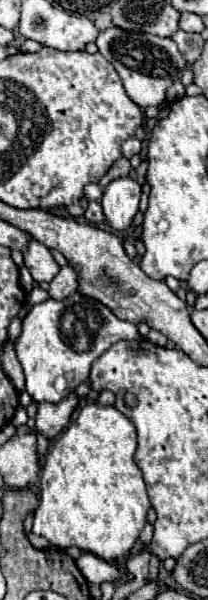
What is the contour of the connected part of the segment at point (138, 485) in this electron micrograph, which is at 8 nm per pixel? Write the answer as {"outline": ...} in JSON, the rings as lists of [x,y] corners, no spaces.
{"outline":[[[86,404],[46,454],[32,534],[44,536],[62,550],[78,546],[106,562],[128,554],[146,524],[150,508],[142,472],[134,464],[134,452],[134,424],[114,406]]]}

